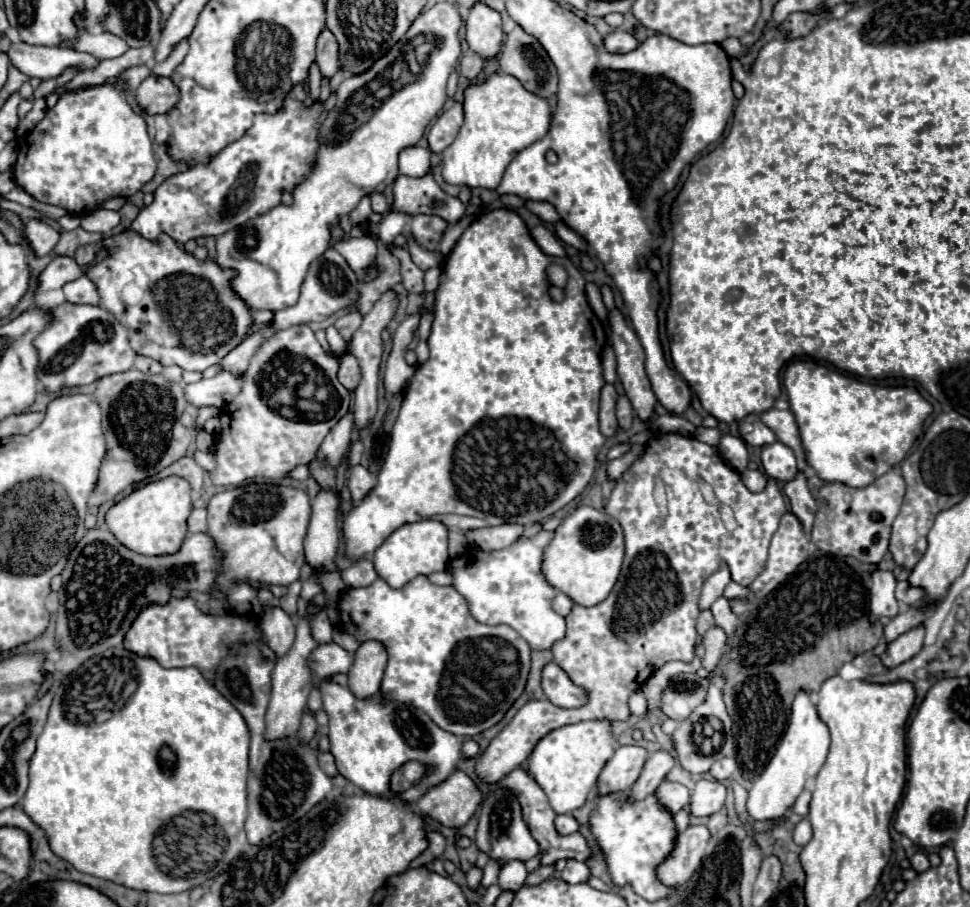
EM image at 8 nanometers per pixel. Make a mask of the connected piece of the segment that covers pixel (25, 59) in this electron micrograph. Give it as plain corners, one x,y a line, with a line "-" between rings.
26,42
12,44
8,50
10,64
24,72
30,78
48,80
58,76
68,66
80,66
80,68
94,68
98,60
90,54
74,52
70,48
58,48
58,46
32,46

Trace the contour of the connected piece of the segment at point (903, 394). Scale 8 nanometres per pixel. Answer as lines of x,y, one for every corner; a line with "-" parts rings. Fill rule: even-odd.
798,360
788,364
784,372
784,388
788,392
790,410
800,430
808,464
822,480
842,482
852,488
872,484
886,470
900,464
912,448
914,440
920,436
926,418
932,414
932,404
924,400
916,388
868,384
814,360

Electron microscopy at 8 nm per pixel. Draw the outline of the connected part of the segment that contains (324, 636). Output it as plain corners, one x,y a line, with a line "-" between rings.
324,610
318,616
314,616
314,620
312,620
312,636
318,642
332,642
332,624
326,618

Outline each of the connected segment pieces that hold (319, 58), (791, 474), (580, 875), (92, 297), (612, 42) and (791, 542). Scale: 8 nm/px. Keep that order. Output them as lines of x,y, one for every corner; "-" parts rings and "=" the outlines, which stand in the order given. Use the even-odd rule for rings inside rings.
324,28
318,36
318,44
316,44
316,62
322,70
322,76
332,78
336,74
336,70
340,68
340,60
338,60
338,40
336,36
=
774,442
762,448
762,470
768,478
774,478
782,484
794,480
798,474
794,452
782,442
=
568,860
566,868
560,872
560,878
568,884
582,884
582,882
588,882
590,878
590,868
584,864
584,862
578,862
578,860
=
80,276
78,280
66,284
62,290
66,294
66,300
72,302
72,304
92,304
92,306
98,306
100,304
98,288
86,276
=
614,30
614,32
604,36
604,48
608,52
630,52
636,46
638,46
638,42
636,42
636,38
630,32
=
786,512
780,520
780,526
770,542
770,554
766,562
766,570
750,590
756,598
770,594
780,582
784,582
804,560
808,558
808,538
802,532
802,524
792,512

